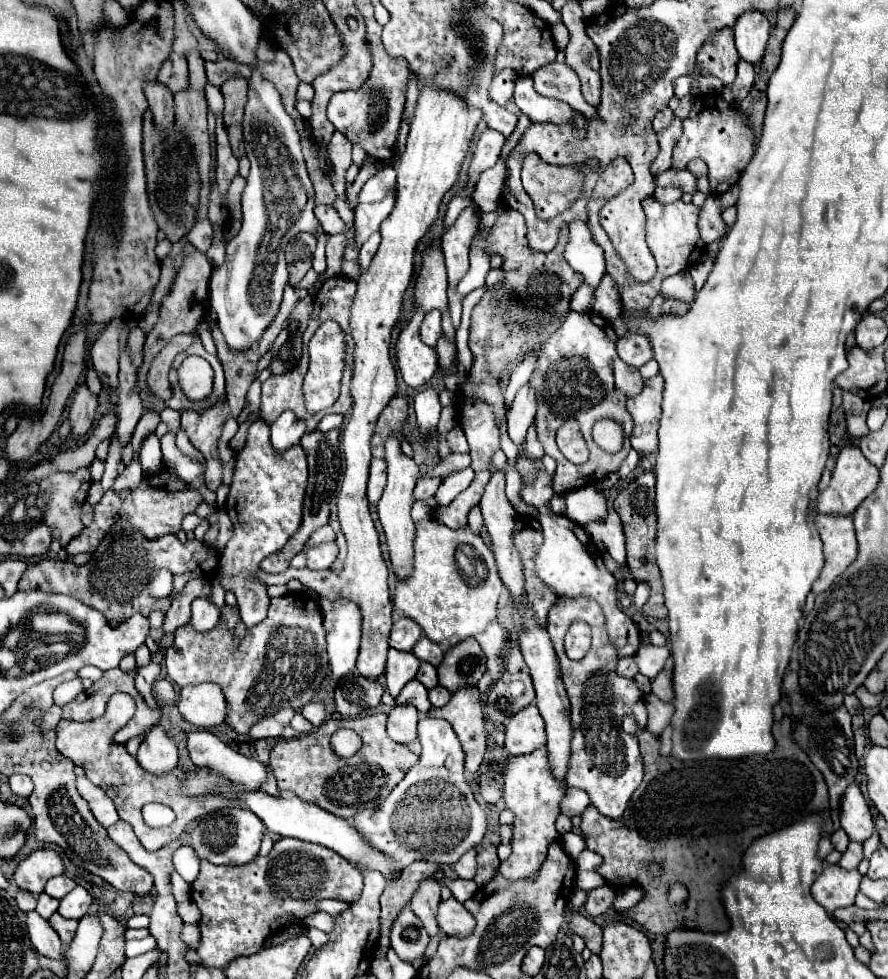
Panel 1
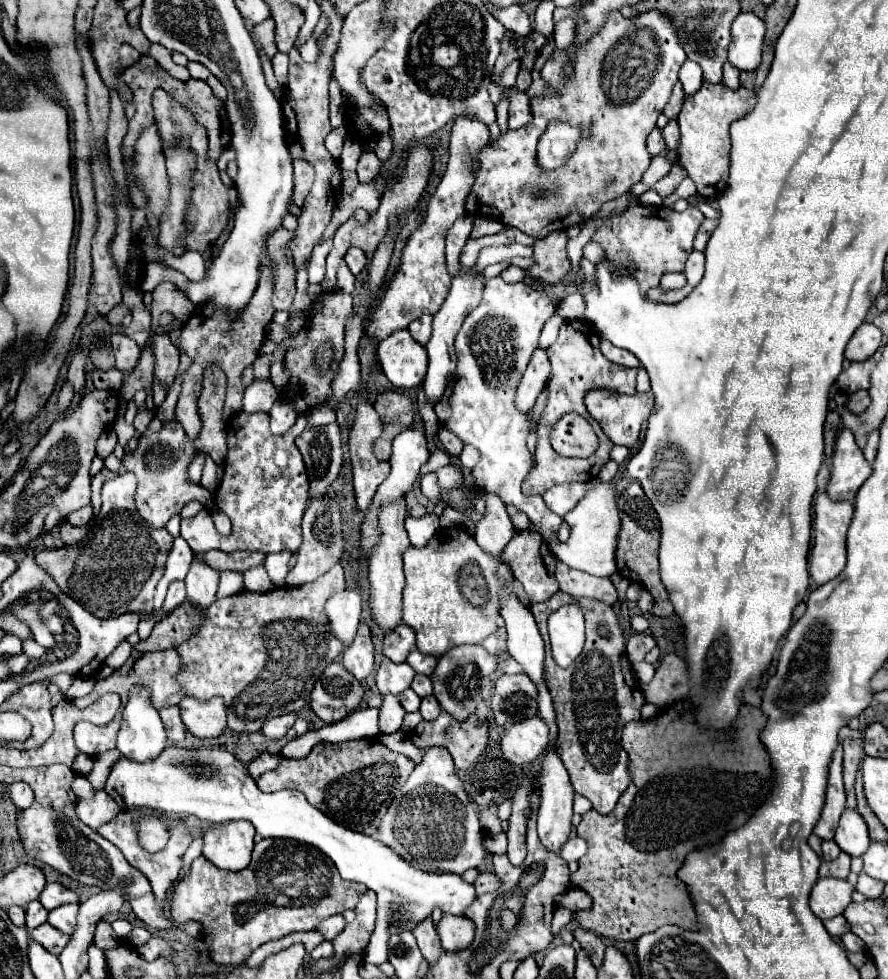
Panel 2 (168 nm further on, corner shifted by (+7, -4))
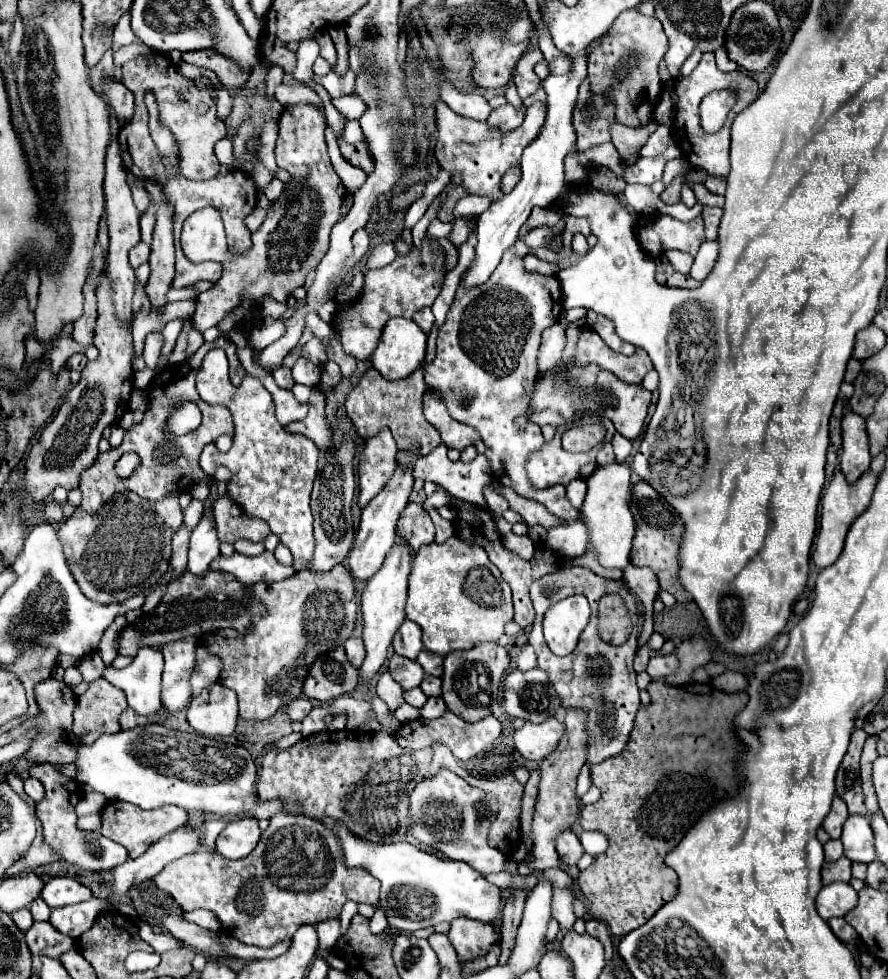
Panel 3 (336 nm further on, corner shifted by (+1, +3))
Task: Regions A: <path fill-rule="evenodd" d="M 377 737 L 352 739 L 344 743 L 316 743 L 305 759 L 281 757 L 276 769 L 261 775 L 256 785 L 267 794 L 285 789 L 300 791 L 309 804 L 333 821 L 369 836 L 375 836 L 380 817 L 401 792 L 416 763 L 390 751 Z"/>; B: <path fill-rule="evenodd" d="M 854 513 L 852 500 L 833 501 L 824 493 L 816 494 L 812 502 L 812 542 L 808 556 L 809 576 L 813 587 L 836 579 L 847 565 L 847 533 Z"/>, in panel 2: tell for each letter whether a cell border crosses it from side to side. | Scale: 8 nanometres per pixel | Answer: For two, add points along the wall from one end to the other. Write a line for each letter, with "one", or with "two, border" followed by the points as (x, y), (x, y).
A: one
B: one

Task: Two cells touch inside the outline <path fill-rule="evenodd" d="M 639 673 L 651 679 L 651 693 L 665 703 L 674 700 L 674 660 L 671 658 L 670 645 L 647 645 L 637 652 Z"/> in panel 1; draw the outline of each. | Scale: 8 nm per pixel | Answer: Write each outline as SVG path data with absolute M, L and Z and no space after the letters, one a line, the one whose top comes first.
M647 645L639 647L637 652L637 662L639 673L644 676L644 678L654 679L657 677L658 672L660 672L667 659L670 658L670 645L667 646L655 646Z
M669 658L663 669L658 672L657 677L651 680L651 693L665 703L673 702L674 686L673 686L674 660Z

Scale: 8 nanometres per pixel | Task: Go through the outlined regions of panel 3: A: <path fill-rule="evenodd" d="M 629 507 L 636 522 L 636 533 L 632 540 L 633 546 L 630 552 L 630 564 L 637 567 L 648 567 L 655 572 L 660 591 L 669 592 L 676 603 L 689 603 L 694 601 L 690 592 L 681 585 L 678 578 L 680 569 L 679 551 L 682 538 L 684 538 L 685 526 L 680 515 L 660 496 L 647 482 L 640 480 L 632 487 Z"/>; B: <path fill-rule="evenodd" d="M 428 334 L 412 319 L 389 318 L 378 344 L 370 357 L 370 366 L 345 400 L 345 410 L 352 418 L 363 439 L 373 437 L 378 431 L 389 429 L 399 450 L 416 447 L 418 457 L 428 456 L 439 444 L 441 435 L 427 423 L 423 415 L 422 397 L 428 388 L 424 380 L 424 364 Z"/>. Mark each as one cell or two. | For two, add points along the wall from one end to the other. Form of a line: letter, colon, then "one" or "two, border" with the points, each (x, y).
A: one
B: two, border (370, 366), (388, 380), (405, 377), (418, 366), (422, 366)

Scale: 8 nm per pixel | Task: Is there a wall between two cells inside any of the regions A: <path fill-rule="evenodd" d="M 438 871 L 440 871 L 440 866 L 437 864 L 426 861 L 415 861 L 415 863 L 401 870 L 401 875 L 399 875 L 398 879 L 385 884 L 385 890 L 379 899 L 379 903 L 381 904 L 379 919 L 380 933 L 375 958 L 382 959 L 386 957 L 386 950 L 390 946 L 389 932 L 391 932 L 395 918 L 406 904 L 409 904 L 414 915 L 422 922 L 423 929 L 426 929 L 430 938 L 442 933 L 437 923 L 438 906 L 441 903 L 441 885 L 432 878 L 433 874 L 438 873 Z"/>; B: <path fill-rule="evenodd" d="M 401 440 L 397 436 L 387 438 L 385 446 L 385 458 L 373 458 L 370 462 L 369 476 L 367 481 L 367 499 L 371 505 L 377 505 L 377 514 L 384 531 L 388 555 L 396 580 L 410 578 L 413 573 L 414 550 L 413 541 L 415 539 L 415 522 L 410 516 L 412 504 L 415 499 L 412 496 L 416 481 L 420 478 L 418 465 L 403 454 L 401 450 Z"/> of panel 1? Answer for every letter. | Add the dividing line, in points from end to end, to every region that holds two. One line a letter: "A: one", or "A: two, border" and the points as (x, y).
A: two, border (431, 877), (426, 878), (413, 892), (409, 903)
B: two, border (385, 458), (386, 483), (377, 504)

